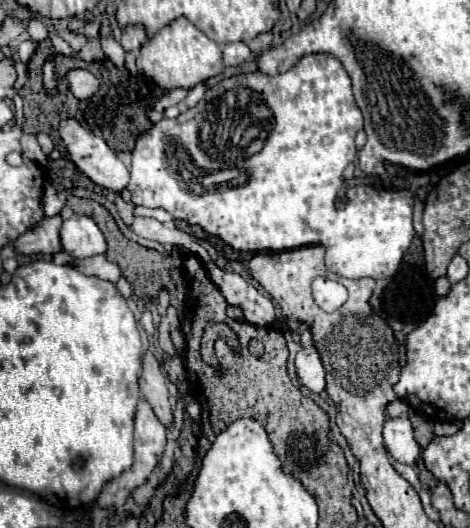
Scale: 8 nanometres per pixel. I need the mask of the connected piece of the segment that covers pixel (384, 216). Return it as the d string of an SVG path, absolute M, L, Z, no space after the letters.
M366 185L350 187L348 203L336 209L320 241L326 247L326 267L348 279L390 279L414 237L412 203L414 195L410 191L386 191Z

